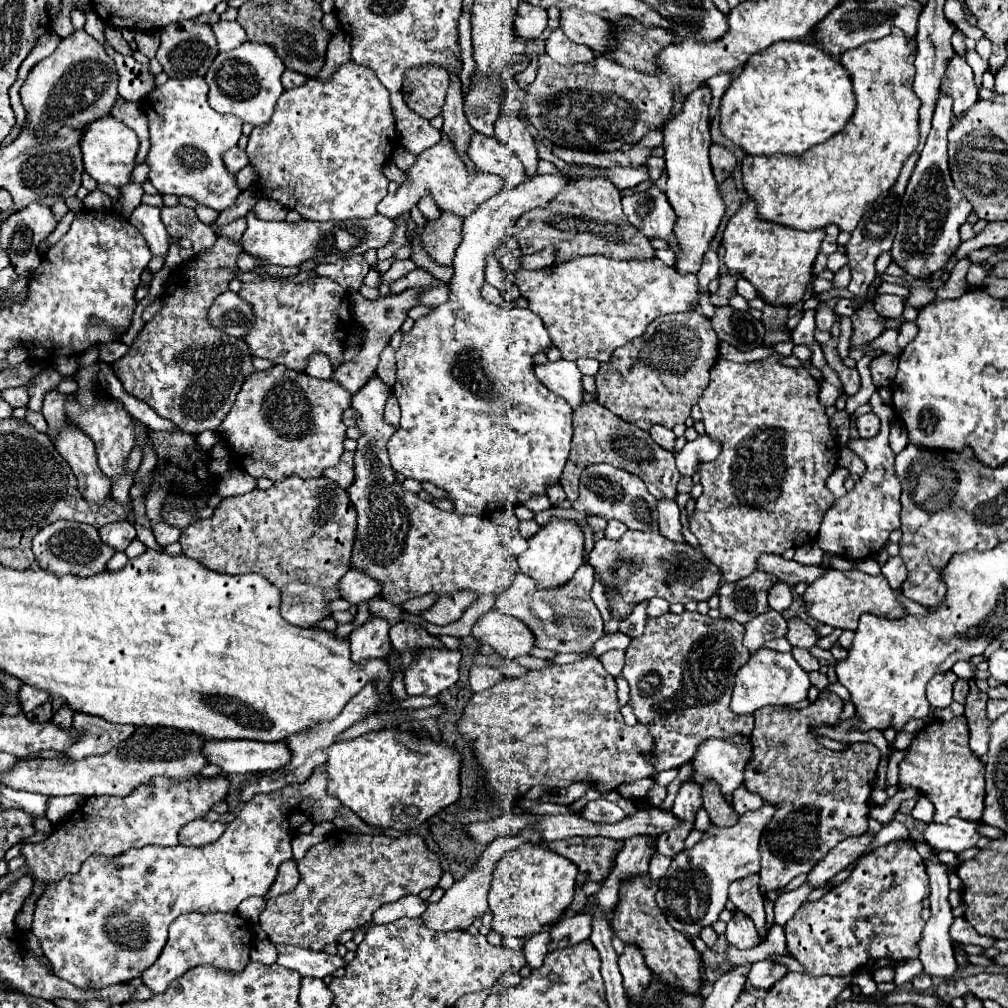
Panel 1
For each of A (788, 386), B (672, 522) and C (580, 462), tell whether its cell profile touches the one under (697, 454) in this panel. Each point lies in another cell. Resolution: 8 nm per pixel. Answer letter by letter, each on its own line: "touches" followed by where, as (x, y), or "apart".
A: touches (716, 457)
B: apart
C: touches (676, 465)

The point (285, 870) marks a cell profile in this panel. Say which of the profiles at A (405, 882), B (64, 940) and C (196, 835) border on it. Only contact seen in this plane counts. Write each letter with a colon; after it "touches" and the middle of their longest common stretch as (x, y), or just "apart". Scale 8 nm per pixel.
A: touches (292, 887)
B: touches (276, 875)
C: apart

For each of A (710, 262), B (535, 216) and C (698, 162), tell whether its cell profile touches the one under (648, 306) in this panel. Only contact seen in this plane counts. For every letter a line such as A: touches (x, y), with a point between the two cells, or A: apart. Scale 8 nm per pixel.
A: touches (696, 285)
B: touches (604, 255)
C: touches (683, 274)

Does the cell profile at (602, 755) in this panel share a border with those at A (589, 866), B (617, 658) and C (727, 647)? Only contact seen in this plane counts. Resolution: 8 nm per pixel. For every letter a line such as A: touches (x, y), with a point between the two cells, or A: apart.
A: apart
B: touches (605, 668)
C: touches (652, 743)

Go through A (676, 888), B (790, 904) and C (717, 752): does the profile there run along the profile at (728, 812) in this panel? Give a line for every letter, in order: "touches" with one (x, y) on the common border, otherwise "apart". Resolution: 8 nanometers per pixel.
A: touches (727, 826)
B: apart
C: touches (716, 786)

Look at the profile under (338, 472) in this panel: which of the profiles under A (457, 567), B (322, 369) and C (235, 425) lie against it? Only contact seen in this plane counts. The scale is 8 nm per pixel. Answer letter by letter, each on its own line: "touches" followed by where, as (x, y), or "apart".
A: touches (354, 471)
B: apart
C: touches (334, 465)

